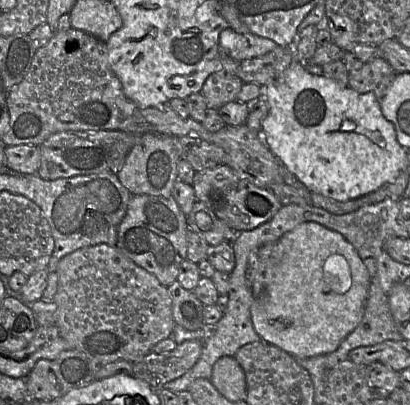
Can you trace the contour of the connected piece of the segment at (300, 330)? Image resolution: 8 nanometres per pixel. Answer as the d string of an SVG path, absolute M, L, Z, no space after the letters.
M304 222L292 231L285 233L279 240L261 247L258 252L258 261L259 269L257 280L255 280L255 282L251 282L251 290L253 293L251 318L253 327L262 341L280 348L292 355L294 358L304 359L335 351L340 343L360 323L368 295L368 272L363 260L358 255L354 246L340 233L317 222Z

